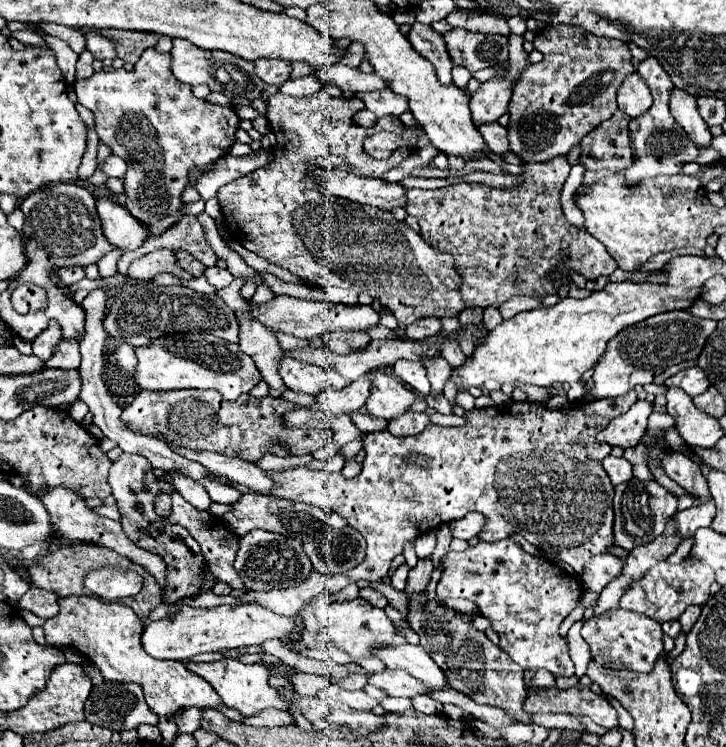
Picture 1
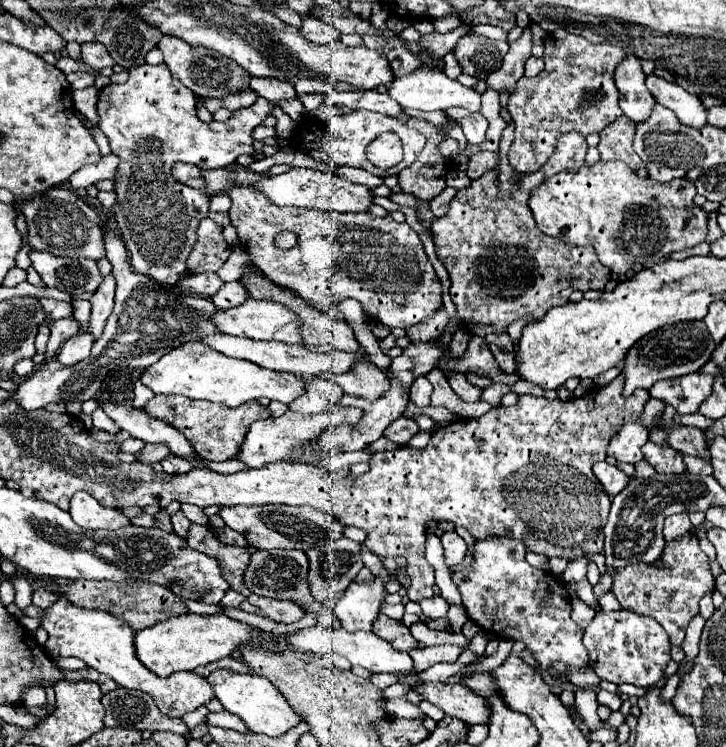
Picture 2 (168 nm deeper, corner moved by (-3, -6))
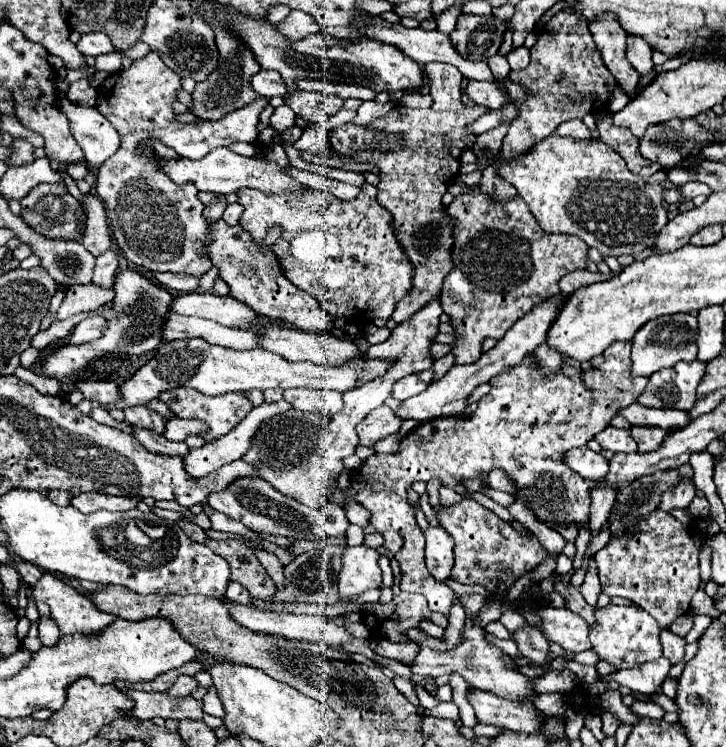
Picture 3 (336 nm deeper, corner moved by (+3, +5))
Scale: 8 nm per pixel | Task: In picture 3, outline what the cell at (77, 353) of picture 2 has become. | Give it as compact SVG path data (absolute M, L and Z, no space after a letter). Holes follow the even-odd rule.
M90 316L90 318L82 320L82 322L74 328L74 332L72 332L72 336L68 338L68 342L70 342L70 344L86 344L86 342L98 340L98 338L104 334L106 328L108 328L108 324L106 324L104 318L100 318L100 316Z

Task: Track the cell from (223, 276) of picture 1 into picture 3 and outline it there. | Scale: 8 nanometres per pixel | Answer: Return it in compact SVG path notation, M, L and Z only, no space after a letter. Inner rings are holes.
M152 272L154 280L164 286L170 292L194 292L198 288L198 278L194 276L184 276L184 274L174 274L174 272Z

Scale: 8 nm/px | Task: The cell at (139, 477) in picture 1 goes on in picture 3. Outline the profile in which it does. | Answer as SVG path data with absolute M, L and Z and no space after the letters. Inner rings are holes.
M170 418L166 424L166 438L178 438L178 442L184 442L186 436L190 434L208 434L208 426L202 420L182 420L182 418Z

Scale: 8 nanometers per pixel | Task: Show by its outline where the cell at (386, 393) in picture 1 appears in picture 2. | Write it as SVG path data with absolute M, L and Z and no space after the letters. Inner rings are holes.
M368 359L366 363L362 363L362 367L358 367L358 371L352 371L350 375L322 375L322 377L338 383L344 389L344 393L352 393L368 401L378 401L390 389L390 379L386 377L386 373L382 373Z

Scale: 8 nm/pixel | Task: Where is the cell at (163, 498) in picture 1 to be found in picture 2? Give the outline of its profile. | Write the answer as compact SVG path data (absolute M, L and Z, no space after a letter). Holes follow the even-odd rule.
M176 511L176 513L170 517L170 521L172 521L172 527L174 527L174 533L180 535L180 537L184 539L186 533L188 533L188 525L190 525L190 521L182 515L182 511Z

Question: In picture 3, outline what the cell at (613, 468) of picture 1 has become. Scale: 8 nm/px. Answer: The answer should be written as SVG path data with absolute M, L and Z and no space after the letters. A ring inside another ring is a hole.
M588 446L568 450L562 456L562 462L584 480L596 480L596 476L604 476L604 472L608 472L608 460L602 454L592 452Z

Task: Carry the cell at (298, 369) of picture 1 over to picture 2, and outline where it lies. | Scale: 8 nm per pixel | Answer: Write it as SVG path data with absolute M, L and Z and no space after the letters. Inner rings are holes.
M308 377L308 379L304 379L304 387L306 387L306 393L302 397L298 397L294 403L290 403L288 405L290 409L302 411L302 413L328 411L330 407L334 407L334 403L340 401L340 397L344 393L340 389L340 385L336 385L324 377Z

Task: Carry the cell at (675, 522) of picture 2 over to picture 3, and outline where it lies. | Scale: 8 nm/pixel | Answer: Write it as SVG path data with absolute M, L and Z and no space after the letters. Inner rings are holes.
M690 464L678 466L678 474L680 474L682 482L676 484L674 488L668 488L668 492L662 494L660 510L670 512L672 508L688 508L688 504L692 502L692 498L696 494L696 488L692 484L692 466Z

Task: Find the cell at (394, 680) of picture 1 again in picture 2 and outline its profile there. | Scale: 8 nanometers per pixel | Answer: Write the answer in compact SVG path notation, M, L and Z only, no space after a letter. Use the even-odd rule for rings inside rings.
M420 683L414 685L410 691L422 695L426 701L442 709L446 715L462 719L468 725L474 723L490 723L490 711L486 707L486 701L478 695L474 695L468 687L460 683Z

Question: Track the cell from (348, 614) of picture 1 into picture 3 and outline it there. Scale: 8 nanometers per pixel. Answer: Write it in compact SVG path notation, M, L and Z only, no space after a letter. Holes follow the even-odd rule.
M348 546L342 554L340 570L340 596L356 596L364 590L378 588L382 572L378 566L378 552L372 548Z

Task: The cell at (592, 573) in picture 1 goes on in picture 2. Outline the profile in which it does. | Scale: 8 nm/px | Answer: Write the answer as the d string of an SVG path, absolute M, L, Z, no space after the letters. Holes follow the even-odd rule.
M576 559L574 563L568 563L568 569L564 571L562 577L568 583L576 583L586 577L586 571L588 571L588 559Z

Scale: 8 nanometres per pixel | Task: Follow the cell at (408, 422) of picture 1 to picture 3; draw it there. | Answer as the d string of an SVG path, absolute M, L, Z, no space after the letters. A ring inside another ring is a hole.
M388 406L376 408L372 414L368 414L356 428L358 440L362 446L374 446L376 442L384 440L390 434L396 434L400 430L402 420L398 416L392 416L392 410Z

